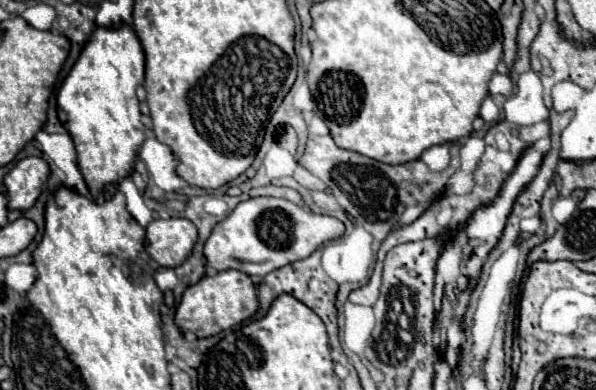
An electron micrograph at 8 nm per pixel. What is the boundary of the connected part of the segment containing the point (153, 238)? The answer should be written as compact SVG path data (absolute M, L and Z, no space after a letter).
M158 218L146 226L144 248L164 268L180 266L198 238L196 226L186 218Z

